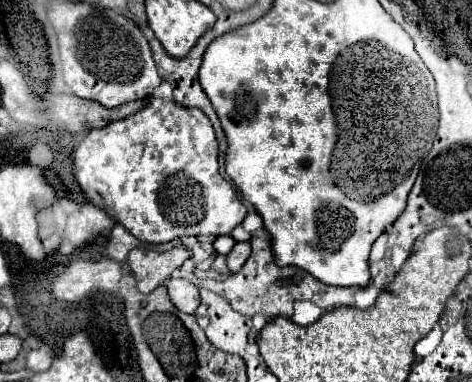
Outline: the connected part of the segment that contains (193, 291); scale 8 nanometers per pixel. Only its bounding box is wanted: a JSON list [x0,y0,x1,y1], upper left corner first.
[167,278,199,314]

